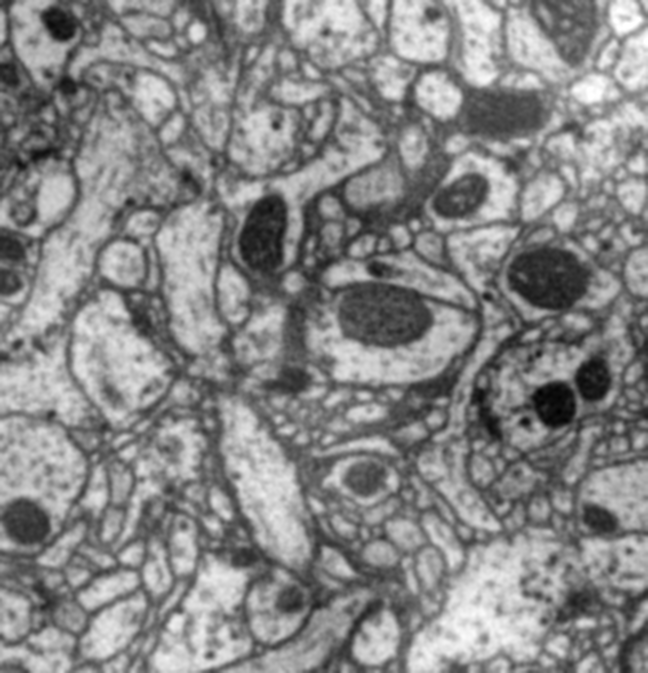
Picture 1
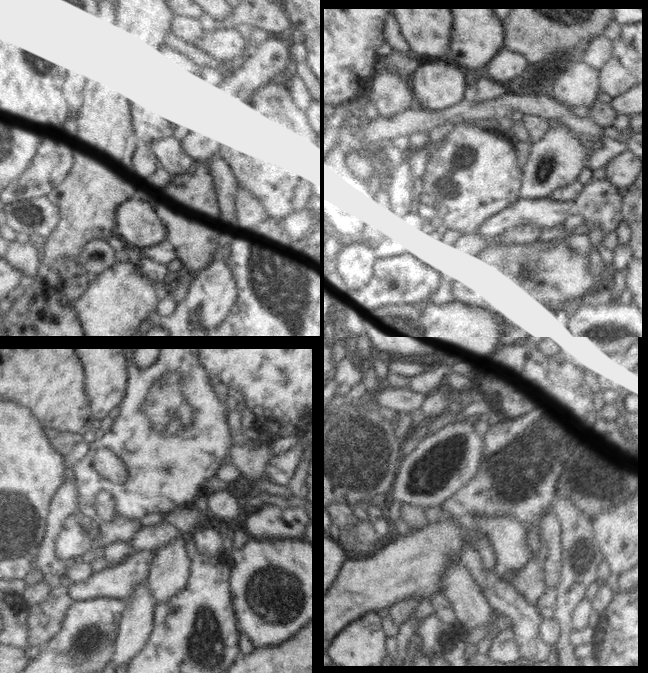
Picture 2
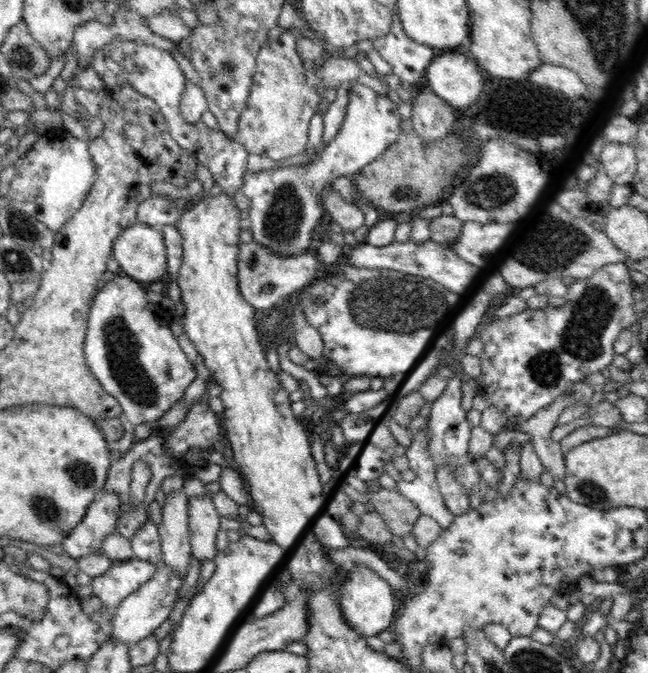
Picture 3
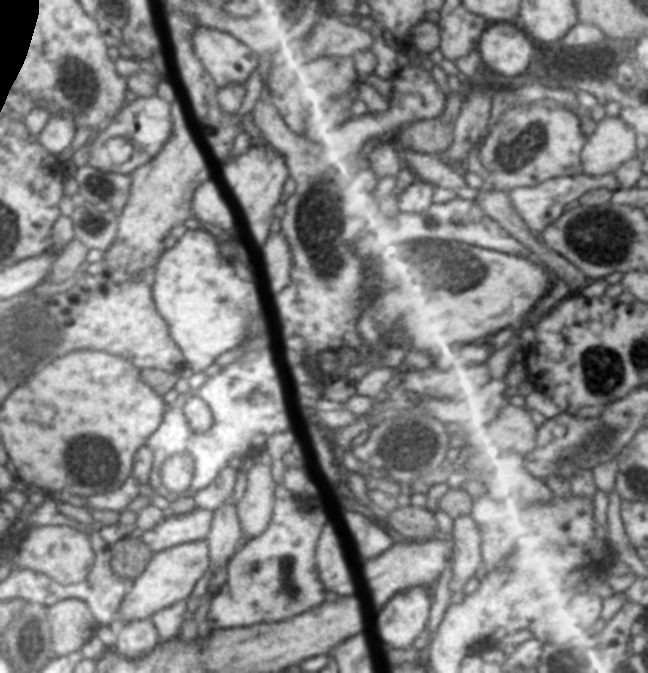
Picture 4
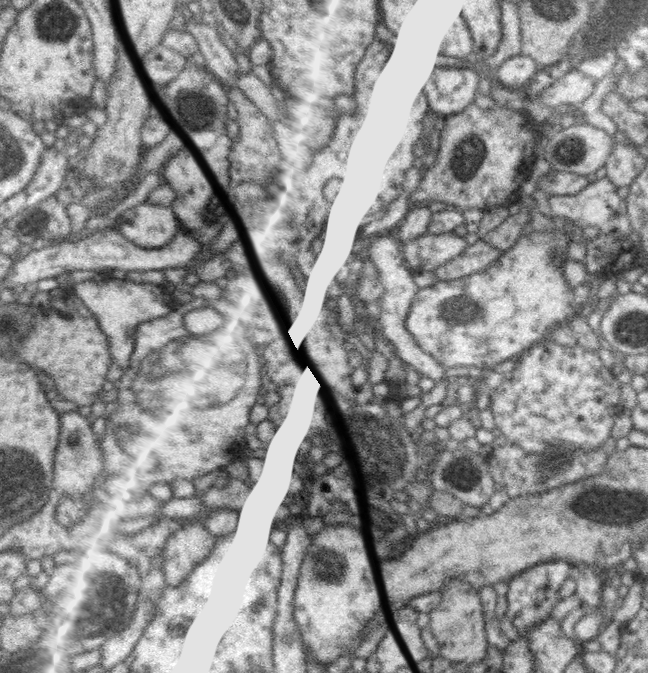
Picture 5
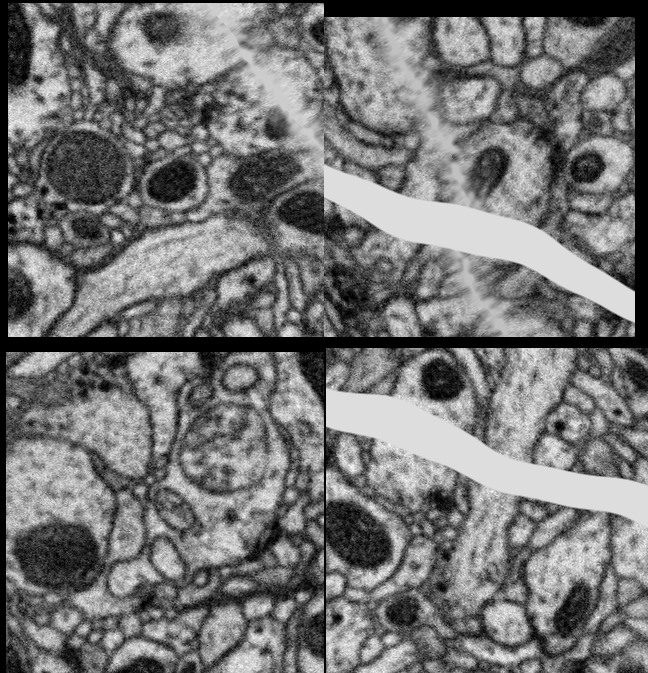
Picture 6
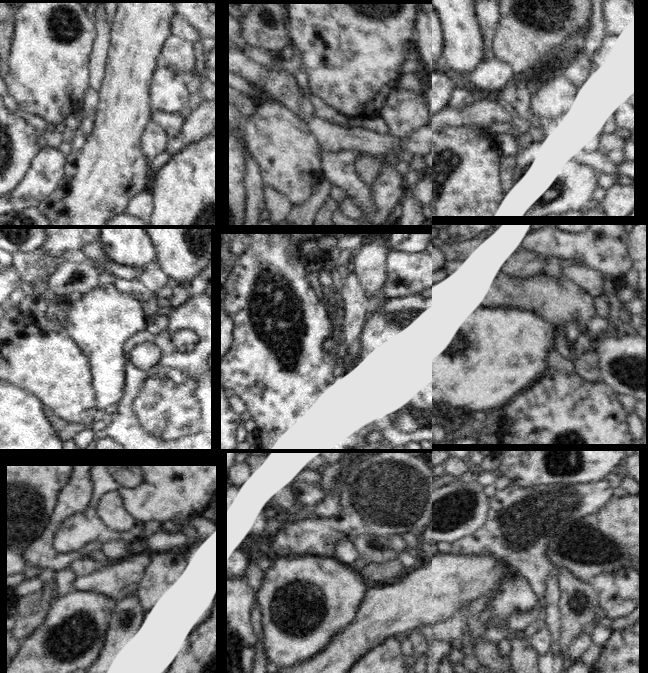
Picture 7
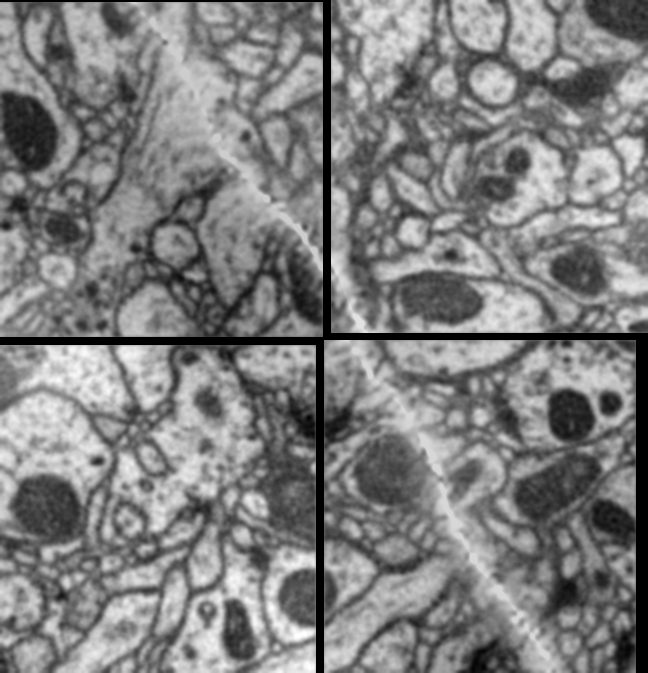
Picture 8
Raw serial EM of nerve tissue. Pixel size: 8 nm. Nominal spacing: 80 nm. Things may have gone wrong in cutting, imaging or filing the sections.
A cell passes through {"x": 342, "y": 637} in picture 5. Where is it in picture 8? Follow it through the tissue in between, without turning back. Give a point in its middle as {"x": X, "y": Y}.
{"x": 305, "y": 592}

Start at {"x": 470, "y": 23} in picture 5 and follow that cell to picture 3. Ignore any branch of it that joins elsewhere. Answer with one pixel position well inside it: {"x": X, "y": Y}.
{"x": 502, "y": 46}

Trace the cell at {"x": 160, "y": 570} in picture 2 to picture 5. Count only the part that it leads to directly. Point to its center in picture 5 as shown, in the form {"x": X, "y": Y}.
{"x": 187, "y": 547}

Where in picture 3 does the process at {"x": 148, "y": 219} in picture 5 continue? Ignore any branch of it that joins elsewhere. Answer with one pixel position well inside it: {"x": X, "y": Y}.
{"x": 141, "y": 251}

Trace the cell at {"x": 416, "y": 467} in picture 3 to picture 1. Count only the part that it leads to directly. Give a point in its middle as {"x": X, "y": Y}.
{"x": 438, "y": 532}

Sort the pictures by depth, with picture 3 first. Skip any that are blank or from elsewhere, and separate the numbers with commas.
3, 1, 4, 8, 2, 7, 6, 5

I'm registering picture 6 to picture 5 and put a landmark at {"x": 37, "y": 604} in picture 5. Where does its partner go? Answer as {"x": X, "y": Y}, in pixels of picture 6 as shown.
{"x": 88, "y": 666}

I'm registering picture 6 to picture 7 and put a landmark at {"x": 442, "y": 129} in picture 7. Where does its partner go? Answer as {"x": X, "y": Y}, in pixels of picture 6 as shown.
{"x": 491, "y": 131}

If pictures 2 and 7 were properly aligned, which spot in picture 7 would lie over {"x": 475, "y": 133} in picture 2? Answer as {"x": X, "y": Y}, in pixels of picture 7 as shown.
{"x": 461, "y": 140}

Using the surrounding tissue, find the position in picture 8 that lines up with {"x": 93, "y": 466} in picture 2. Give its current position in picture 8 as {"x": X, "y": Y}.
{"x": 137, "y": 455}

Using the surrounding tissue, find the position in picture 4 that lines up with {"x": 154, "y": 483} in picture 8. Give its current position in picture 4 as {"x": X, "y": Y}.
{"x": 203, "y": 434}

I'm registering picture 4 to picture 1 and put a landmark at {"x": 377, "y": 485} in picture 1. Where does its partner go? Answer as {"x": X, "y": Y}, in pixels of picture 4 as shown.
{"x": 419, "y": 454}

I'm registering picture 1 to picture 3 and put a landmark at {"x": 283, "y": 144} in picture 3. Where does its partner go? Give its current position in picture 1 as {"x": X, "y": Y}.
{"x": 264, "y": 157}

